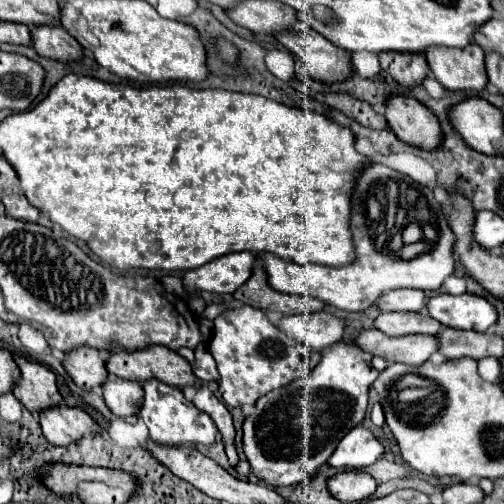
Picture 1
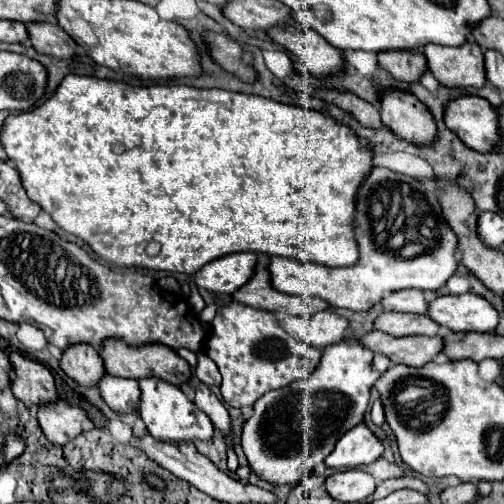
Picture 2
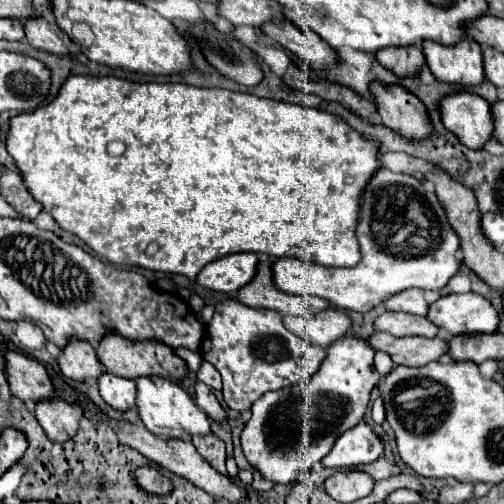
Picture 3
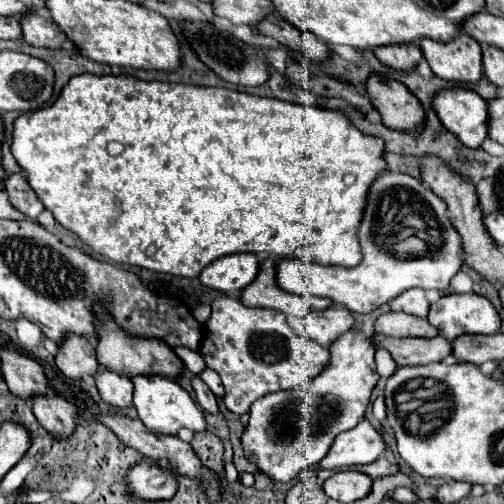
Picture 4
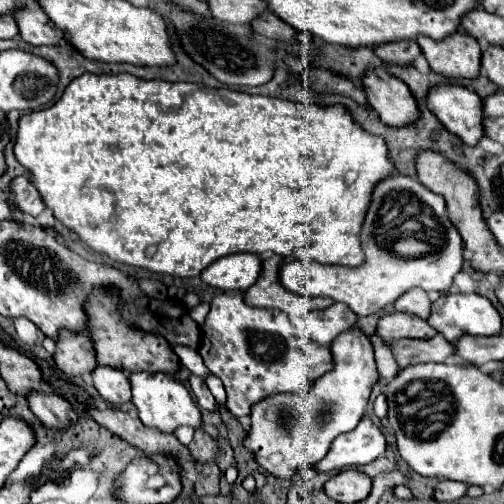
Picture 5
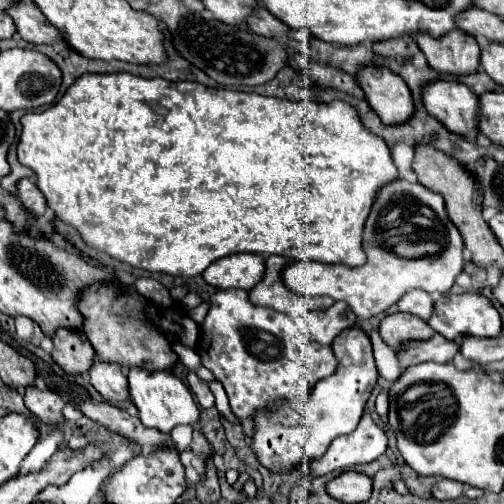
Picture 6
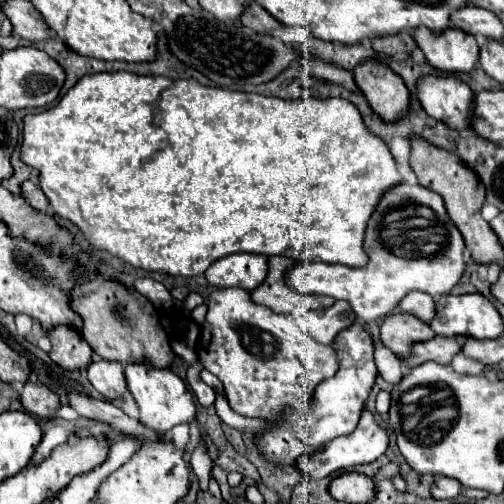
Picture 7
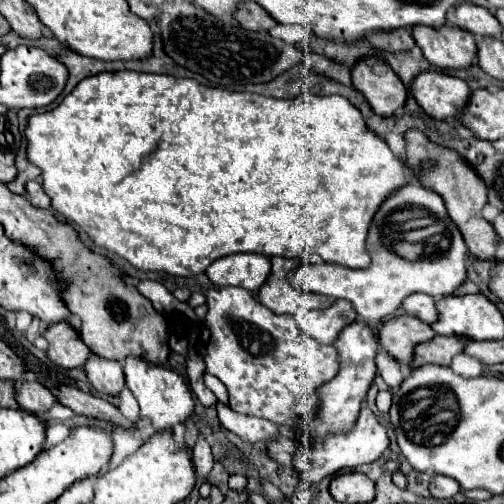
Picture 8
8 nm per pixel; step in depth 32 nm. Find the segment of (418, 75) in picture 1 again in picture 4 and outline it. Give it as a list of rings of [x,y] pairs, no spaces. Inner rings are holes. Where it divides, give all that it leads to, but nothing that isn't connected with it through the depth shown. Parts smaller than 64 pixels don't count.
[[[408,44],[408,48],[376,48],[374,56],[388,68],[398,72],[416,70],[418,62],[424,58],[418,44]]]

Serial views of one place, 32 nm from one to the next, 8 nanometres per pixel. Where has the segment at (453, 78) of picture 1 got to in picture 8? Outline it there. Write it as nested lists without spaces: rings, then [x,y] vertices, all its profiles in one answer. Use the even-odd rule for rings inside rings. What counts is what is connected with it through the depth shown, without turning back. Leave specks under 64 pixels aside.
[[[448,26],[440,28],[440,32],[432,32],[432,28],[412,28],[412,36],[420,46],[420,50],[424,52],[424,58],[440,70],[468,70],[478,56],[474,36],[470,32],[464,32],[462,28]]]

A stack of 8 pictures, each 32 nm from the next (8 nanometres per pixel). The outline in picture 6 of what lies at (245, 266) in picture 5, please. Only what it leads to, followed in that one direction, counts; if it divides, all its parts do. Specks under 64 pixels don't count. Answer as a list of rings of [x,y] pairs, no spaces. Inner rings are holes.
[[[232,254],[212,262],[202,278],[220,290],[250,290],[264,274],[264,258],[256,254]]]

